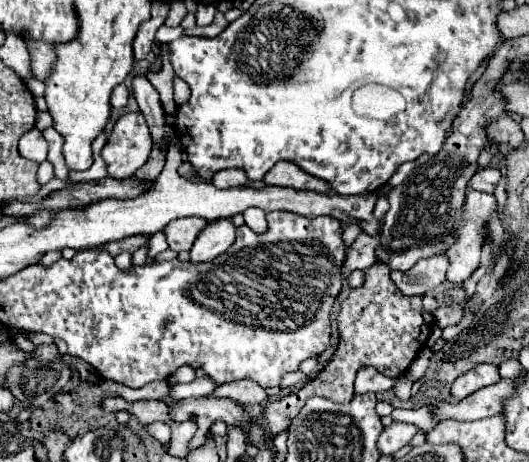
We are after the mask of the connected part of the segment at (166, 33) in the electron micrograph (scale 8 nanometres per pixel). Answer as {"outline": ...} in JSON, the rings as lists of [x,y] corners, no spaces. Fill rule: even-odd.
{"outline":[[[162,25],[158,29],[158,41],[160,43],[170,43],[170,41],[176,41],[184,37],[184,29],[182,27],[168,27],[168,25]]]}

